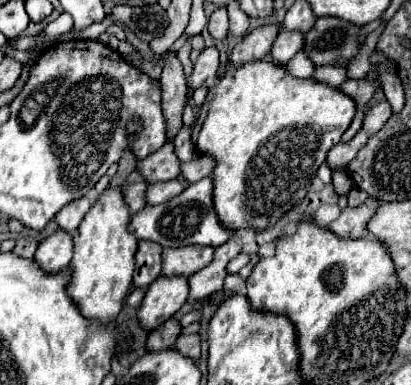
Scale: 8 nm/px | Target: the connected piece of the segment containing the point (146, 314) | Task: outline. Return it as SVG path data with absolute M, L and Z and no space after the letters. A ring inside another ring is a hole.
M159 276L145 292L139 308L139 320L147 330L155 330L169 320L189 296L189 284L185 276Z

